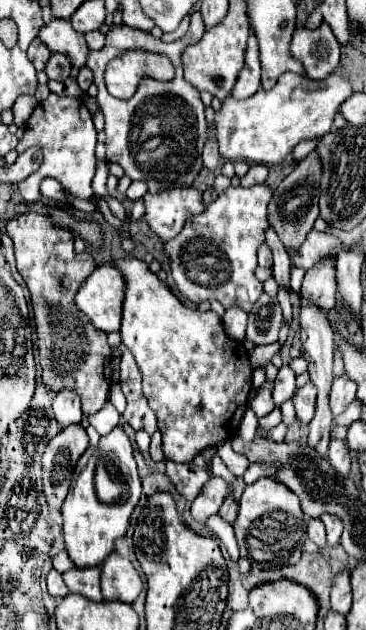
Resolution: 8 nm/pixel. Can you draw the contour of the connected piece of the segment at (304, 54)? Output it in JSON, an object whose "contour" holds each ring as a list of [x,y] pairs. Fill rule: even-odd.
{"contour":[[[327,23],[317,29],[297,29],[291,39],[291,55],[305,67],[311,79],[323,79],[339,63],[339,43]]]}

